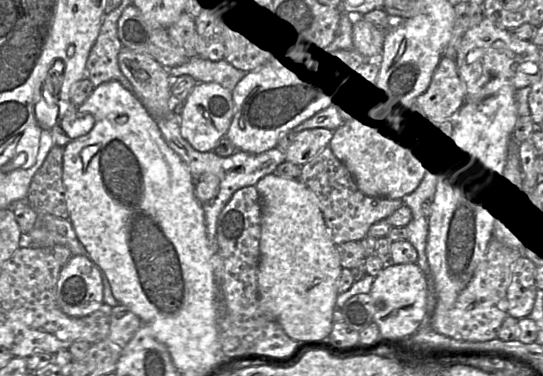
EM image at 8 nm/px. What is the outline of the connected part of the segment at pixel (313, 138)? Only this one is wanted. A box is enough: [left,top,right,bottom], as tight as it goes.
[285,128,333,166]

